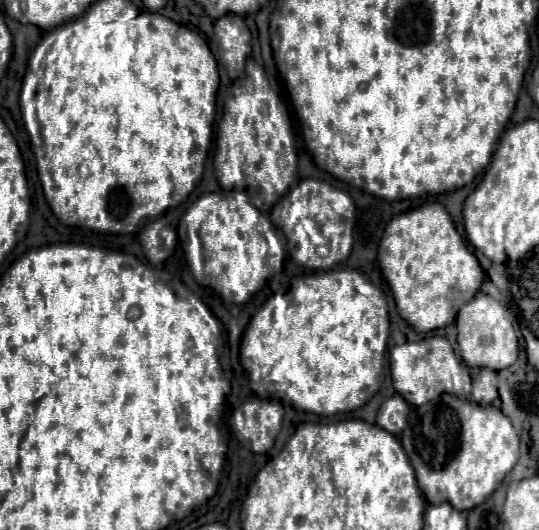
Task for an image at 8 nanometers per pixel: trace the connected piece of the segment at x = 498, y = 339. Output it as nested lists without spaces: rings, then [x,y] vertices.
[[[476,293],[476,297],[466,303],[456,317],[460,355],[468,367],[488,367],[502,371],[518,359],[518,339],[508,317],[508,309],[486,293]]]

